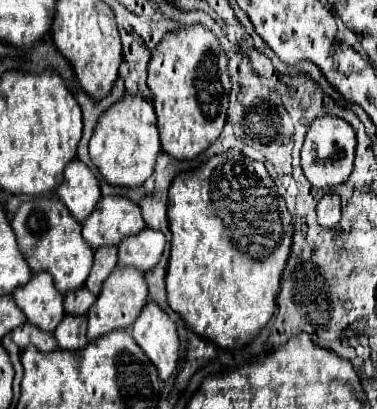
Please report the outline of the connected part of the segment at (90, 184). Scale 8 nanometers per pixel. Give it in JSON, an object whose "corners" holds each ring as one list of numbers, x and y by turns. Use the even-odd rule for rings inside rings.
{"corners":[[74,158,64,170,64,180,58,186,58,196,68,206,72,216,82,222,96,208,96,202,100,200,100,186,90,168]]}

